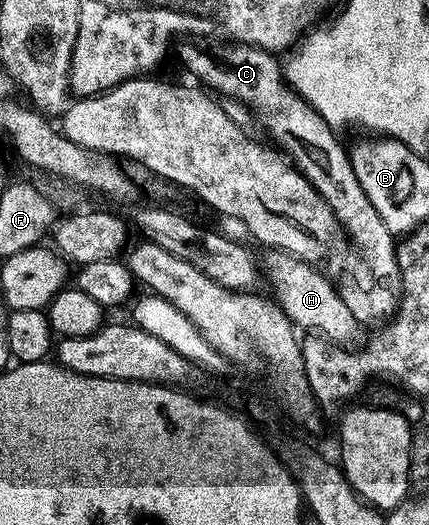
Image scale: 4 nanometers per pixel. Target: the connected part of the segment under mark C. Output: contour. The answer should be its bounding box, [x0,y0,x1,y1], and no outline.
[174,39,402,325]

